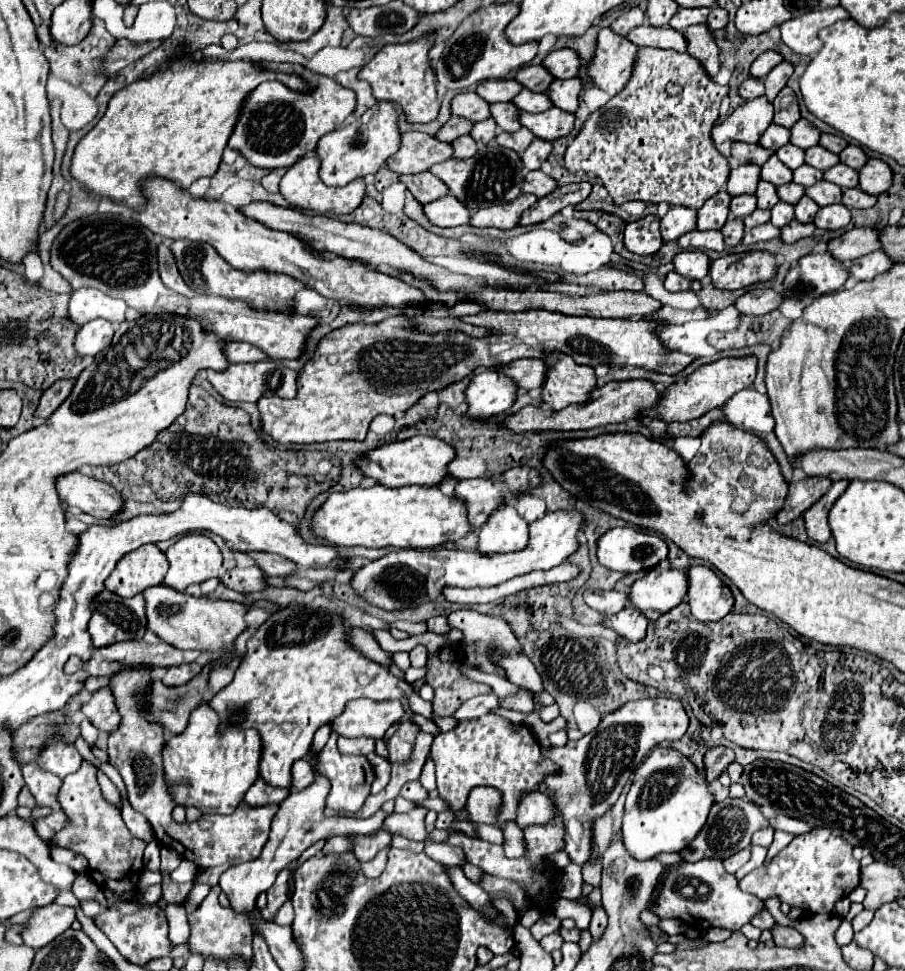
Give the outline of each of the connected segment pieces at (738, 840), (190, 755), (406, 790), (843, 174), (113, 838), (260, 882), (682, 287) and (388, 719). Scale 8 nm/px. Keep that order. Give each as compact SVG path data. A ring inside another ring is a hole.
M726 799L722 803L712 805L704 829L696 835L696 839L686 849L680 851L680 855L684 861L700 861L706 857L724 861L730 855L734 855L736 851L750 847L752 833L762 827L768 827L768 821L764 819L764 815L760 813L760 809L754 803L746 803L746 799Z
M204 701L192 711L186 731L168 739L164 745L164 773L178 805L194 805L202 813L222 815L240 805L246 791L258 779L262 755L260 733L256 729L242 729L242 721L240 713L232 713L224 725L218 713Z
M408 781L400 789L400 797L408 799L408 801L424 801L428 797L428 793L426 793L426 789L418 781Z
M842 163L826 169L824 171L824 179L830 181L830 183L840 185L842 189L858 187L858 173L854 169L848 169L848 165L842 165Z
M84 761L78 773L64 777L64 783L58 791L58 803L68 817L68 825L62 831L58 831L50 843L84 855L88 859L90 871L102 873L102 875L90 875L96 881L96 885L114 891L120 901L132 903L136 901L138 877L144 871L142 855L146 841L136 839L124 825L120 809L116 805L110 805L102 797L100 785L96 781L96 771L98 769L90 761Z
M316 771L316 785L310 785L308 789L298 791L298 793L290 793L288 799L284 799L280 803L280 809L278 809L278 813L274 815L274 821L272 821L270 837L268 837L260 857L256 861L252 861L252 863L234 865L220 877L220 887L228 895L230 907L236 913L250 915L254 911L254 907L256 907L256 897L262 891L268 891L272 887L278 871L288 867L292 861L296 861L300 857L300 853L304 849L308 849L308 845L314 845L318 839L326 839L326 837L334 837L334 835L354 835L354 833L366 835L366 833L372 833L390 815L390 813L380 809L368 819L358 819L354 816L347 818L326 817L324 815L324 807L326 807L328 791L330 791L330 781Z
M670 271L670 273L666 275L664 287L666 287L670 293L676 293L676 291L692 291L692 289L694 289L694 281L678 275L676 271Z
M354 699L346 705L330 727L344 737L372 737L382 739L386 729L404 717L400 701L368 701Z

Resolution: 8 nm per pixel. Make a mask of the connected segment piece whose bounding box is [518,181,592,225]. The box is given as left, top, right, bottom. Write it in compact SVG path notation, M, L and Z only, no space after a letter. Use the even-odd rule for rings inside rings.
M580 181L580 183L572 183L572 185L564 185L564 187L556 187L550 195L538 199L530 209L526 209L520 217L520 225L536 225L542 223L546 219L550 219L552 215L560 213L564 207L568 205L576 205L580 201L584 201L592 191L592 185L588 181Z

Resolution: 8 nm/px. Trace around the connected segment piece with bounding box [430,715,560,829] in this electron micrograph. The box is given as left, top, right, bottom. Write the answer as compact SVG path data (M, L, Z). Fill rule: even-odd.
M482 715L476 719L462 719L452 731L440 733L432 743L432 759L436 761L438 793L452 811L464 811L466 799L474 787L494 787L502 795L500 815L496 827L516 821L518 799L526 791L538 791L548 775L560 767L540 753L538 739L526 725L510 723L500 715Z

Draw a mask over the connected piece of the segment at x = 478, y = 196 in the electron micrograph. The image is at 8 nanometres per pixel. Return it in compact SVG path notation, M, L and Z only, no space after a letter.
M490 141L486 147L478 147L476 155L472 155L470 159L448 159L440 165L434 165L430 173L436 175L442 183L446 183L450 195L464 203L470 213L482 207L492 207L516 199L520 195L520 185L524 181L524 167L520 165L520 155L512 149L496 145L496 141Z

